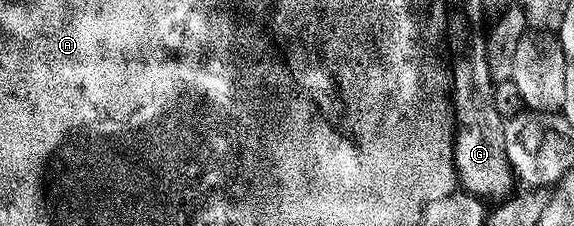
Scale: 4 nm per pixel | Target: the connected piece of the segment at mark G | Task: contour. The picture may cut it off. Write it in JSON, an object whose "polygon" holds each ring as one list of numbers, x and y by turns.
{"polygon":[[457,50,453,54,454,62,451,62,451,118,455,123,453,132,453,168,456,181,460,189,466,194,473,194,474,197,482,200,497,198,493,200,505,200,514,193,515,175,513,167,509,164,509,158,505,155,505,127,503,120,495,112,492,101,481,95,477,87,477,74,473,71,473,62]]}

